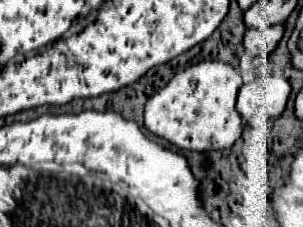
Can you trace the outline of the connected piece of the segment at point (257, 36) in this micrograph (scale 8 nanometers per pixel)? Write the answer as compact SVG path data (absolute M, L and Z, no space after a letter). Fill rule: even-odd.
M276 24L274 28L268 28L268 30L250 28L250 30L246 30L242 44L244 44L246 54L250 54L250 56L268 56L280 42L282 34L284 34L282 24Z

